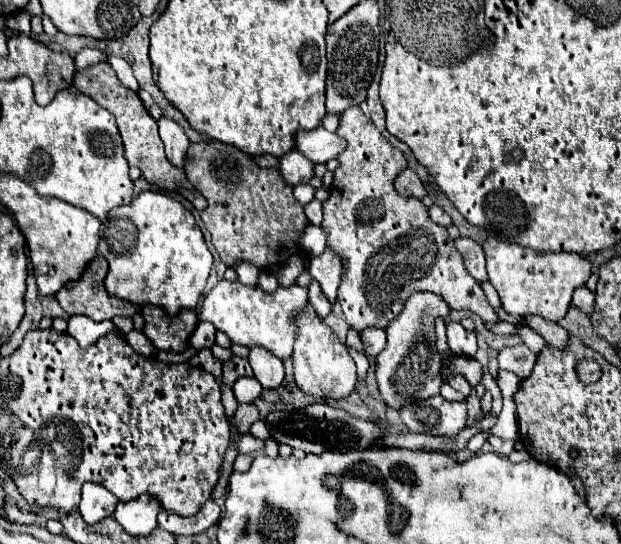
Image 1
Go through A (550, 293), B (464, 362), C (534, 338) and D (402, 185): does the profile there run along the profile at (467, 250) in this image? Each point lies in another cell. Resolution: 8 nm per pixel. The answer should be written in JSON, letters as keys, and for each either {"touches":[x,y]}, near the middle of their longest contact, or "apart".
{"A":{"touches":[484,262]},"B":"apart","C":"apart","D":"apart"}

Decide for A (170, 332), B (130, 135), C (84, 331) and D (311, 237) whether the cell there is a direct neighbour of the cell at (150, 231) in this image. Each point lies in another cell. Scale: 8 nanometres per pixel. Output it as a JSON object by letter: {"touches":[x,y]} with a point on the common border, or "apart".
{"A":{"touches":[165,310]},"B":{"touches":[161,190]},"C":"apart","D":"apart"}

